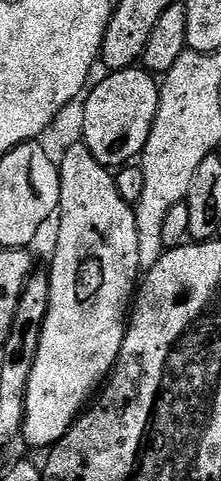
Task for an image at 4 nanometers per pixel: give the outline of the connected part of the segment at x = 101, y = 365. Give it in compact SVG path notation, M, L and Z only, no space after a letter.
M82 143L69 146L64 151L63 158L61 156L58 158L57 164L59 166L59 182L61 183L61 195L59 196L59 207L57 210L59 230L55 233L55 258L51 261L51 267L49 266L51 290L49 291L48 314L45 315L44 327L41 331L41 347L37 347L37 363L33 363L33 375L29 375L27 410L25 411L21 434L24 442L27 440L33 448L44 449L44 451L58 445L60 439L71 430L71 424L79 420L85 406L92 400L93 394L104 384L105 378L115 368L115 363L119 360L123 337L129 328L129 310L132 308L133 298L136 296L137 286L141 281L135 211L131 204L125 199L121 199L112 170L99 162L89 151L89 147Z

